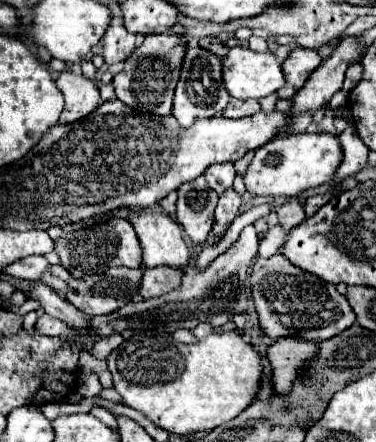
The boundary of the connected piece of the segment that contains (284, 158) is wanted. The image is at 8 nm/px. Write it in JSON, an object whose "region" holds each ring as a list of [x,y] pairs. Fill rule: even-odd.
{"region":[[[303,132],[277,136],[255,150],[253,162],[245,174],[245,188],[259,196],[295,196],[301,190],[315,188],[329,182],[343,162],[343,148],[339,138],[327,132]]]}

